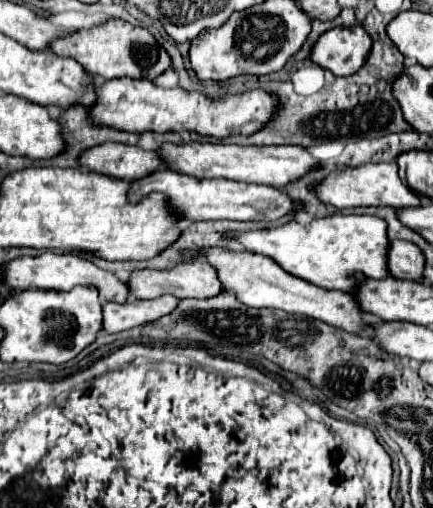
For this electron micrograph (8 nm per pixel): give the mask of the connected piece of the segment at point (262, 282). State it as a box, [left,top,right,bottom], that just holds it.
[182,246,366,334]

